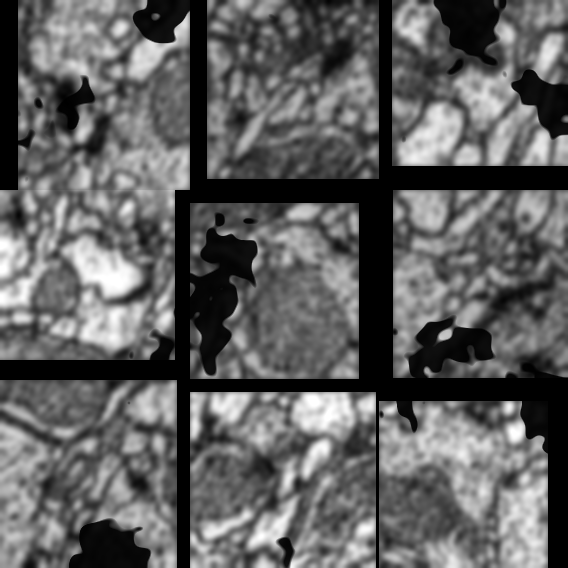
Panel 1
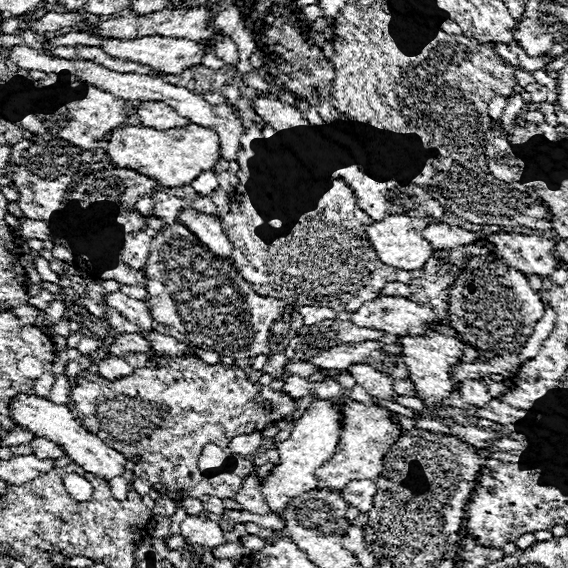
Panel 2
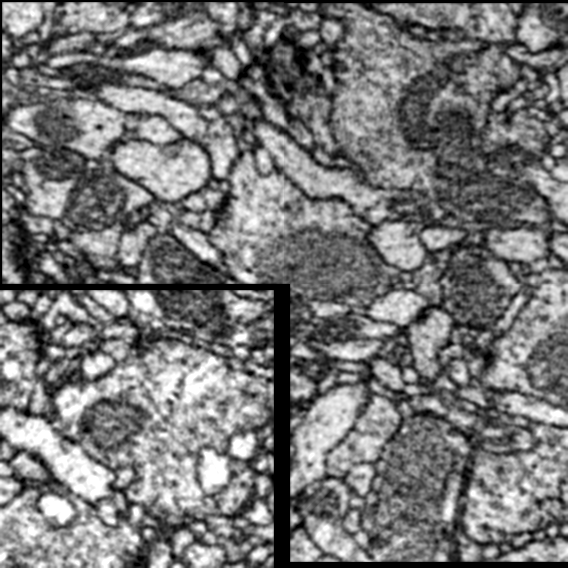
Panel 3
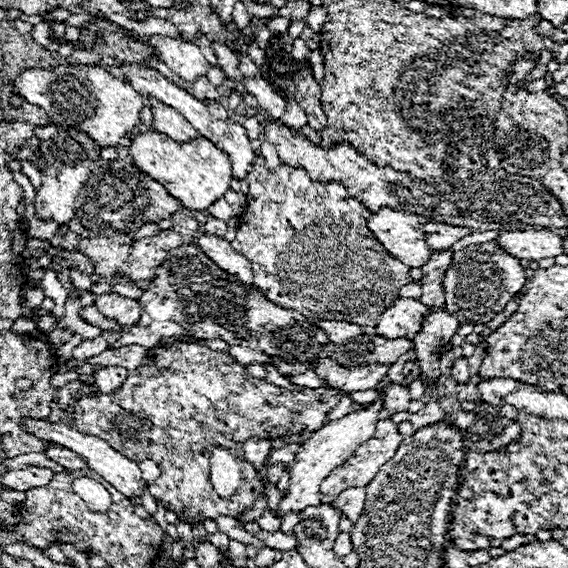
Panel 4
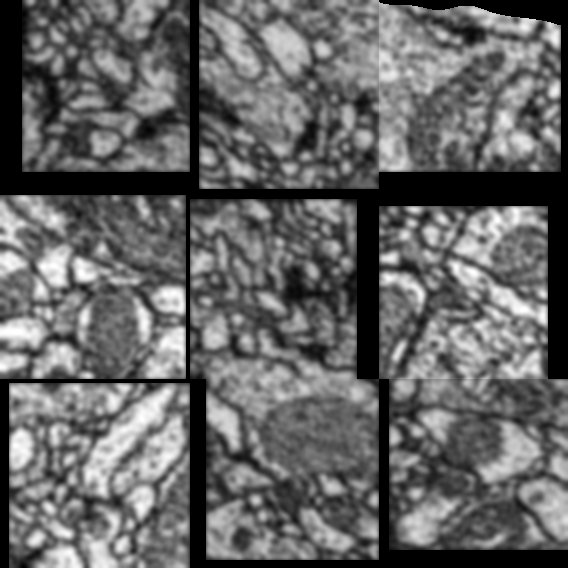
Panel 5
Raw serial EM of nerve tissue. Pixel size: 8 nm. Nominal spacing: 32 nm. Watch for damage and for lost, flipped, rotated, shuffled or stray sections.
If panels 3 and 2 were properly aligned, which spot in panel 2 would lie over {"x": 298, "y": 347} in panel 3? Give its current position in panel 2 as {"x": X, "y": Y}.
{"x": 286, "y": 363}

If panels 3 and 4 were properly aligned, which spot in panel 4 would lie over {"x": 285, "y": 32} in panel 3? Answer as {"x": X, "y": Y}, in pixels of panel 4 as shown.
{"x": 276, "y": 25}

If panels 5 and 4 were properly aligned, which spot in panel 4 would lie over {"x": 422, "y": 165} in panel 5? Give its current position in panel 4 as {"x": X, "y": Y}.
{"x": 420, "y": 133}

